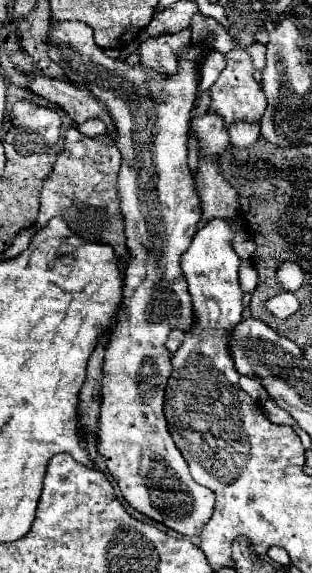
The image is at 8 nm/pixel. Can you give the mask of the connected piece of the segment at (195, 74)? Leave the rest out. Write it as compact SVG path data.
M53 21L51 23L51 31L47 33L47 55L61 65L61 69L65 71L65 75L69 77L69 81L73 81L75 85L79 87L85 87L89 89L99 101L103 101L109 111L113 113L113 119L117 121L117 147L123 155L123 163L121 163L121 171L119 171L119 177L117 177L117 191L119 191L119 201L121 201L121 215L123 215L123 225L125 225L125 245L129 247L129 261L127 261L127 267L125 267L125 291L123 291L123 309L119 311L119 319L117 319L117 325L113 329L113 335L109 337L109 343L105 345L105 365L103 365L103 391L101 391L101 417L99 417L99 431L97 431L97 451L99 455L103 457L105 461L105 467L107 471L111 473L113 481L117 483L123 499L133 507L137 509L139 513L143 513L145 517L181 533L181 535L197 535L201 533L201 529L207 525L209 517L213 515L213 507L215 507L215 497L213 497L213 491L207 489L207 487L201 487L199 483L193 481L191 473L189 473L189 467L187 463L183 461L179 449L175 447L171 435L169 435L169 429L167 429L167 421L165 421L165 415L163 415L163 393L165 393L165 385L167 385L167 379L169 379L169 373L171 373L171 355L165 347L165 339L169 337L169 333L173 329L179 329L183 332L187 332L191 329L191 305L189 305L189 291L187 291L187 285L185 285L185 277L183 277L183 271L179 267L179 259L183 255L183 251L191 245L193 241L193 235L195 235L195 229L197 229L197 223L201 221L201 203L203 203L203 219L209 221L209 219L215 219L215 217L223 217L223 219L235 219L237 217L237 209L239 209L239 201L237 201L237 195L233 193L233 189L229 189L229 183L221 177L221 173L217 173L217 165L213 165L213 161L205 159L205 157L199 157L199 171L195 175L195 181L193 181L193 175L191 175L191 169L187 165L187 139L189 139L189 125L195 129L197 137L199 137L199 145L201 149L207 149L211 151L211 157L221 153L221 149L225 149L225 143L229 143L229 135L225 131L225 125L223 125L223 119L217 115L217 113L209 113L205 117L193 117L191 121L191 111L193 111L193 105L195 105L195 99L197 99L197 85L199 85L199 65L201 65L201 59L211 53L213 47L205 41L201 43L191 43L183 49L177 51L177 73L175 75L163 75L163 73L157 73L149 67L145 67L143 63L137 63L137 65L127 65L123 59L111 59L105 55L105 51L93 41L93 29L81 21Z

